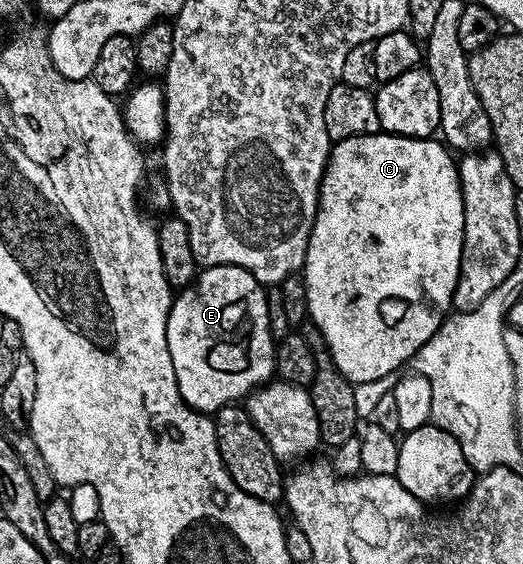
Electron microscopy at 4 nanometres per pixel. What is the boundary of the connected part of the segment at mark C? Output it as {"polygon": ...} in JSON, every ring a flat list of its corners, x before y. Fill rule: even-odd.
{"polygon":[[372,133,336,142,330,148,329,161,321,176,321,191,317,195,317,214,311,227,309,246,305,252,303,276,309,304,308,320,316,325,329,349,335,367,354,385,371,383,375,379,393,377,400,365,408,366,413,356,435,335,453,309,453,292,461,274,461,248,463,247,463,199,459,165,454,154,440,140,424,137,398,137,395,133]]}

